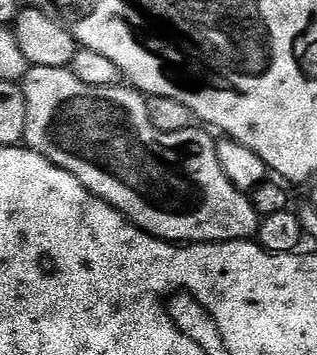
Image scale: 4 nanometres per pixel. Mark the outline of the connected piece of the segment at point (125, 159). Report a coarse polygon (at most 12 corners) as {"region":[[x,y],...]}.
{"region":[[30,67],[25,148],[159,241],[248,241],[202,127]]}

